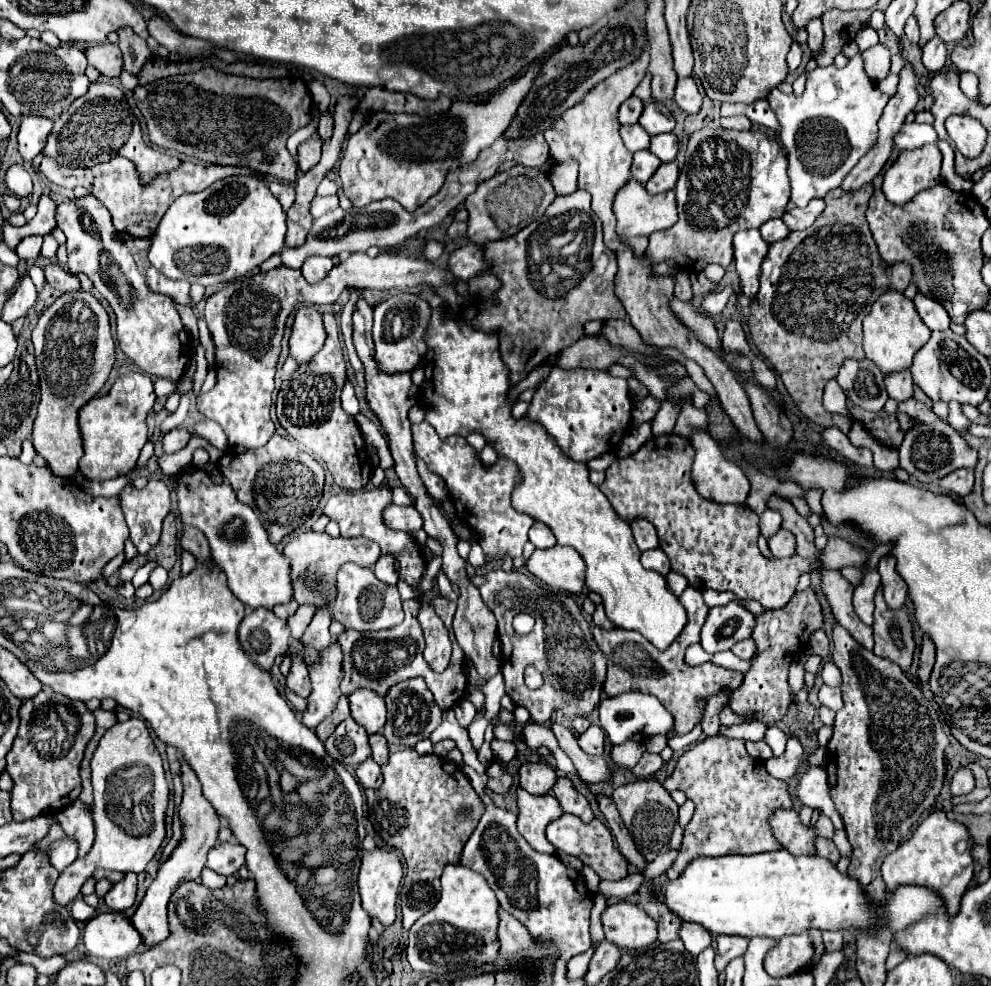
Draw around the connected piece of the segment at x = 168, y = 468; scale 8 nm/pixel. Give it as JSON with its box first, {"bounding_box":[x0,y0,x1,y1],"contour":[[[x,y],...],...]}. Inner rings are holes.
{"bounding_box":[157,436,219,476],"contour":[[[193,436],[191,442],[187,444],[187,448],[183,448],[183,450],[179,450],[175,454],[163,454],[163,456],[157,458],[157,464],[159,464],[161,472],[167,474],[167,476],[177,476],[183,470],[183,466],[189,466],[191,464],[191,456],[197,450],[197,446],[207,448],[211,452],[211,460],[217,462],[217,456],[215,454],[219,454],[219,452],[213,446],[209,446],[207,442],[203,442],[203,438],[195,438]]]}

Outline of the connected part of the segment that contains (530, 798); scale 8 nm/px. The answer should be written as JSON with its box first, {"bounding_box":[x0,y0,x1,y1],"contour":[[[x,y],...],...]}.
{"bounding_box":[517,788,563,854],"contour":[[[517,788],[517,804],[519,804],[517,828],[519,828],[521,836],[537,852],[555,854],[555,848],[545,838],[547,824],[557,820],[563,814],[563,810],[561,810],[559,802],[555,800],[555,796],[551,796],[551,794],[533,796],[533,794],[525,792],[523,788]]]}

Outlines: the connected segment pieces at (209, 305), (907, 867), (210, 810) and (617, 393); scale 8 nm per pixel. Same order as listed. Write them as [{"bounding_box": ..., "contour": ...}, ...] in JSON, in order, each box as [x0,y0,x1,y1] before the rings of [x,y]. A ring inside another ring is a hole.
[{"bounding_box":[197,254,457,448],"contour":[[[351,254],[343,258],[325,280],[319,284],[307,284],[303,280],[301,270],[279,266],[271,272],[257,272],[249,276],[245,282],[235,282],[219,292],[211,294],[205,302],[205,320],[209,326],[209,332],[215,342],[215,366],[217,366],[217,384],[213,390],[205,392],[203,396],[197,398],[197,408],[203,416],[215,420],[217,424],[223,426],[229,444],[231,446],[245,446],[245,448],[259,448],[269,442],[269,438],[275,434],[273,420],[269,416],[271,410],[271,394],[275,388],[275,366],[277,358],[281,352],[281,338],[283,338],[283,328],[289,318],[289,314],[301,306],[301,304],[333,304],[337,302],[339,294],[349,288],[377,288],[377,290],[389,290],[389,288],[411,288],[411,286],[421,286],[421,284],[431,284],[433,288],[439,286],[451,286],[455,284],[457,278],[451,274],[447,266],[437,266],[431,262],[423,260],[413,260],[405,256],[389,256],[389,254],[377,254],[375,258],[369,258],[367,254]]]},{"bounding_box":[881,810,975,916],"contour":[[[935,810],[919,824],[915,834],[905,840],[893,854],[889,854],[881,866],[887,892],[893,892],[899,884],[919,884],[929,886],[939,892],[947,902],[947,912],[955,916],[959,912],[959,902],[963,892],[975,874],[975,860],[971,856],[973,838],[969,836],[967,826],[957,820],[949,820],[945,812]]]},{"bounding_box":[131,760,219,946],"contour":[[[181,760],[181,782],[183,782],[183,802],[179,806],[179,816],[183,820],[183,838],[181,838],[179,846],[175,848],[175,852],[171,854],[171,858],[161,864],[161,868],[157,872],[157,878],[151,882],[151,886],[145,892],[143,902],[139,904],[135,914],[131,916],[133,926],[141,932],[147,946],[159,944],[169,936],[167,904],[169,904],[171,894],[175,892],[175,888],[181,882],[191,882],[191,880],[201,878],[201,870],[205,868],[205,862],[207,862],[207,852],[217,844],[219,814],[215,812],[211,802],[203,796],[201,784],[199,784],[195,772],[191,770],[191,766],[185,760]]]},{"bounding_box":[527,366,633,462],"contour":[[[553,366],[549,376],[539,384],[527,418],[541,422],[571,460],[587,462],[605,452],[613,452],[615,438],[621,436],[633,420],[627,380],[595,368],[565,370]]]}]

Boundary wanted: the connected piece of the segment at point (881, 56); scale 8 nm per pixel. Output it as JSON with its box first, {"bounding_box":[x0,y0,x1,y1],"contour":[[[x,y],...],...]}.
{"bounding_box":[861,44,891,82],"contour":[[[883,44],[869,48],[861,56],[865,60],[865,72],[869,74],[869,78],[873,78],[877,82],[887,78],[889,68],[891,68],[891,58],[889,58],[889,50]]]}

